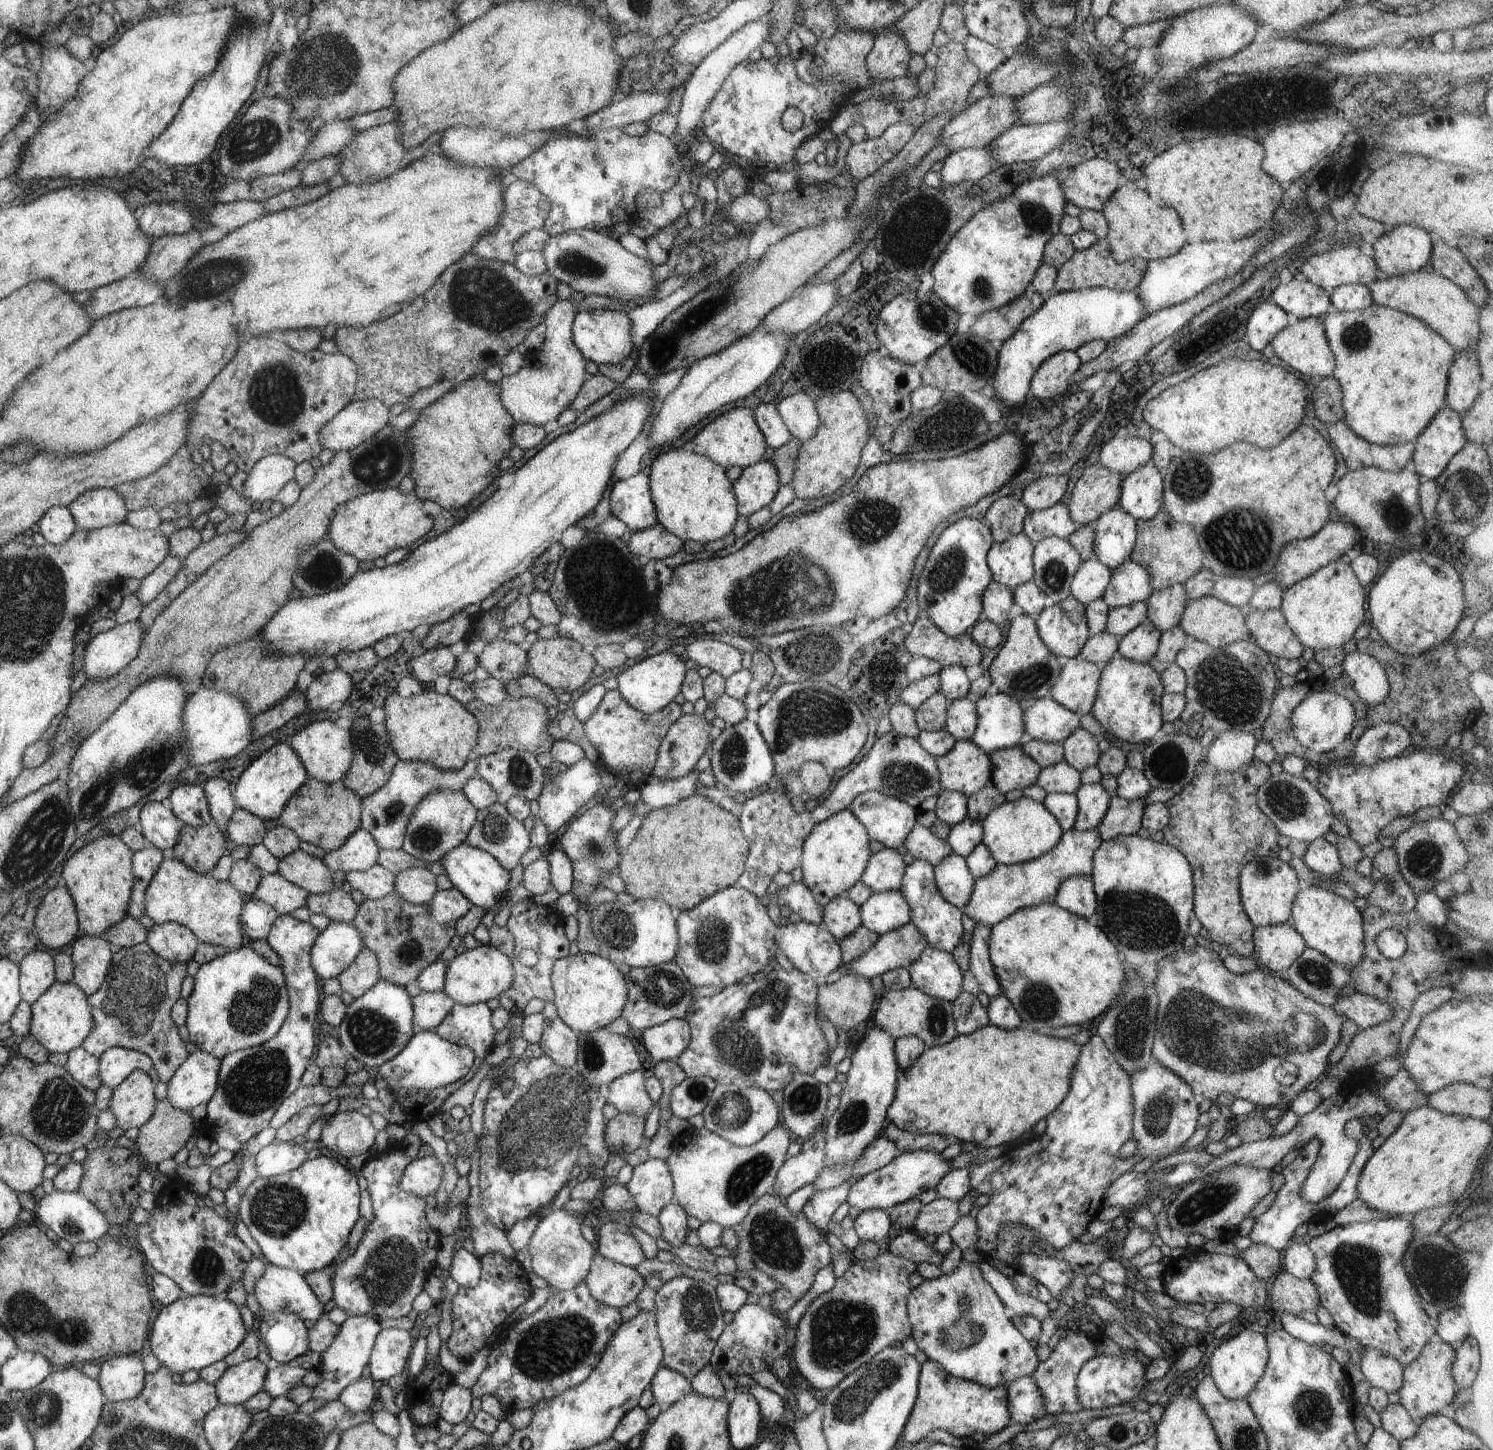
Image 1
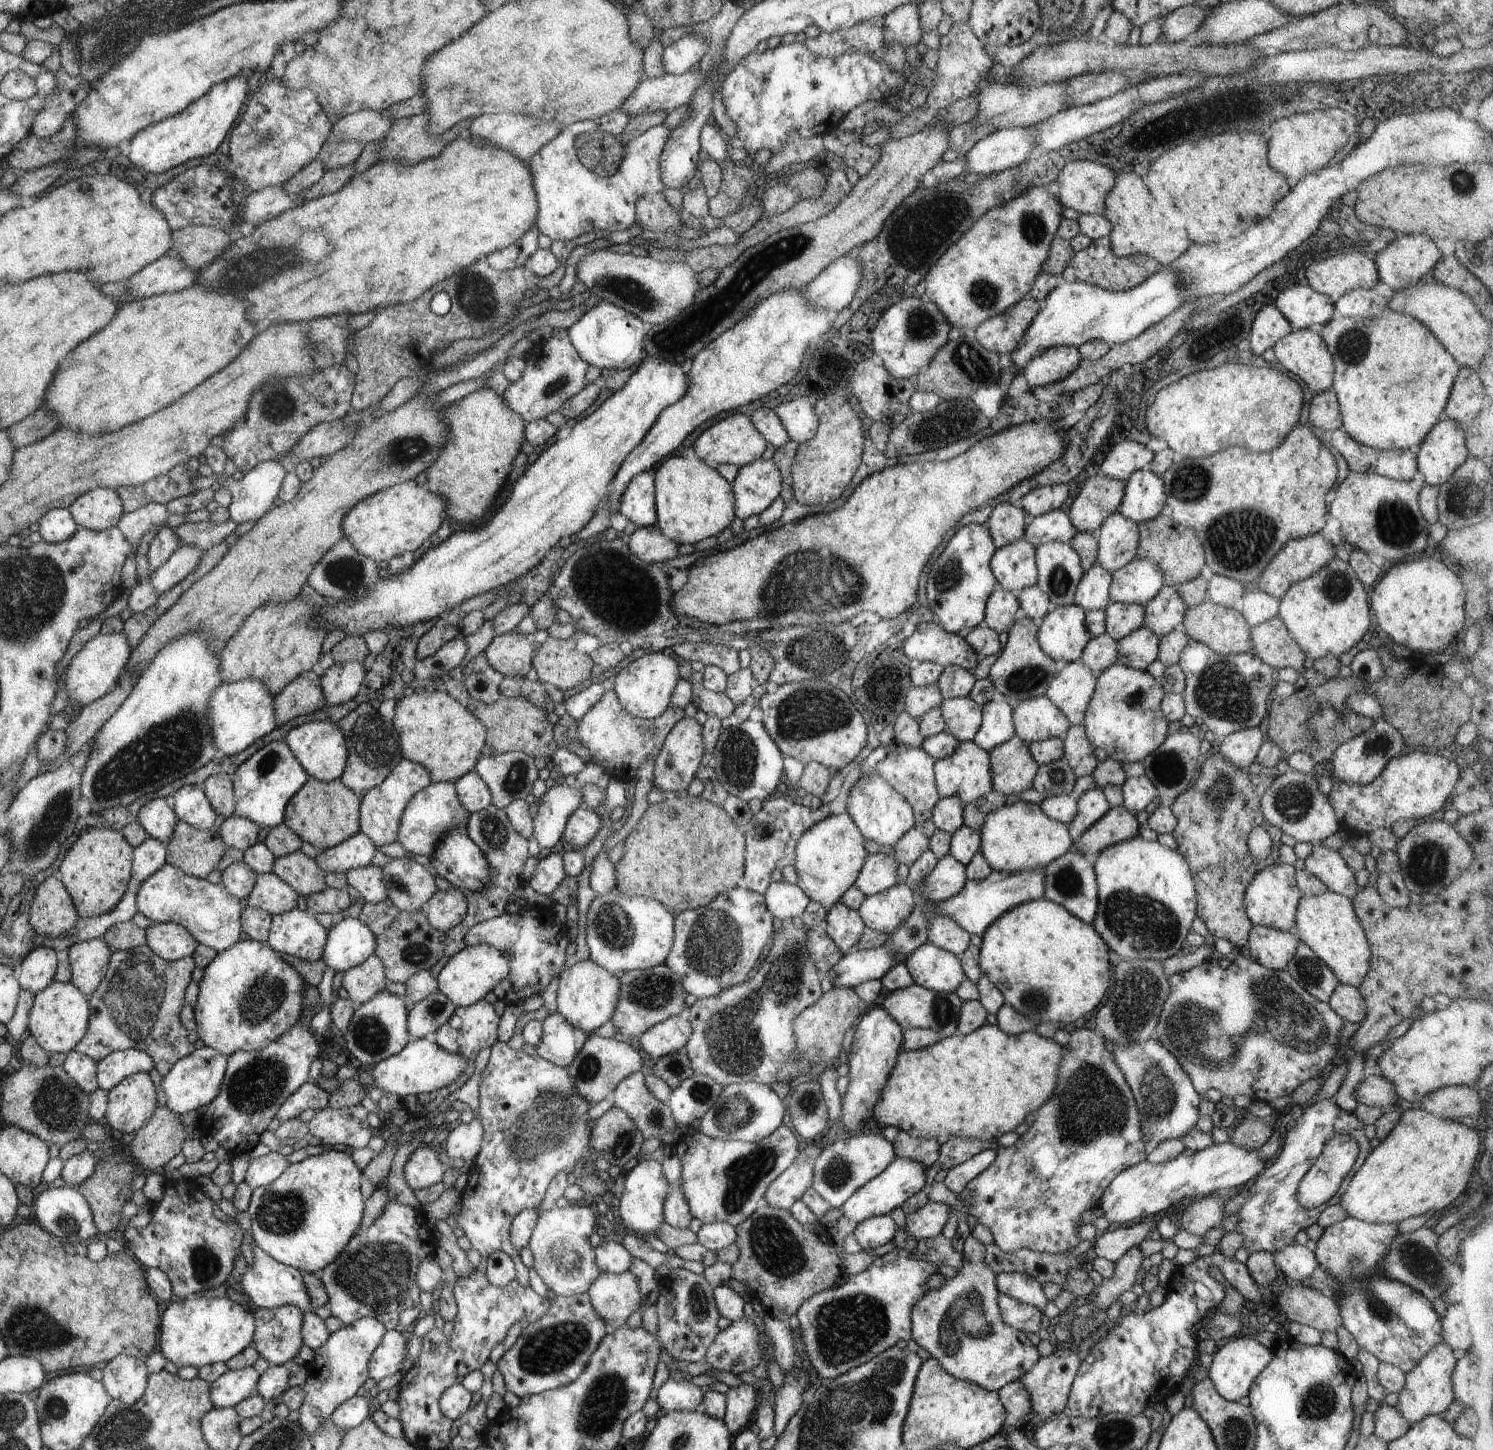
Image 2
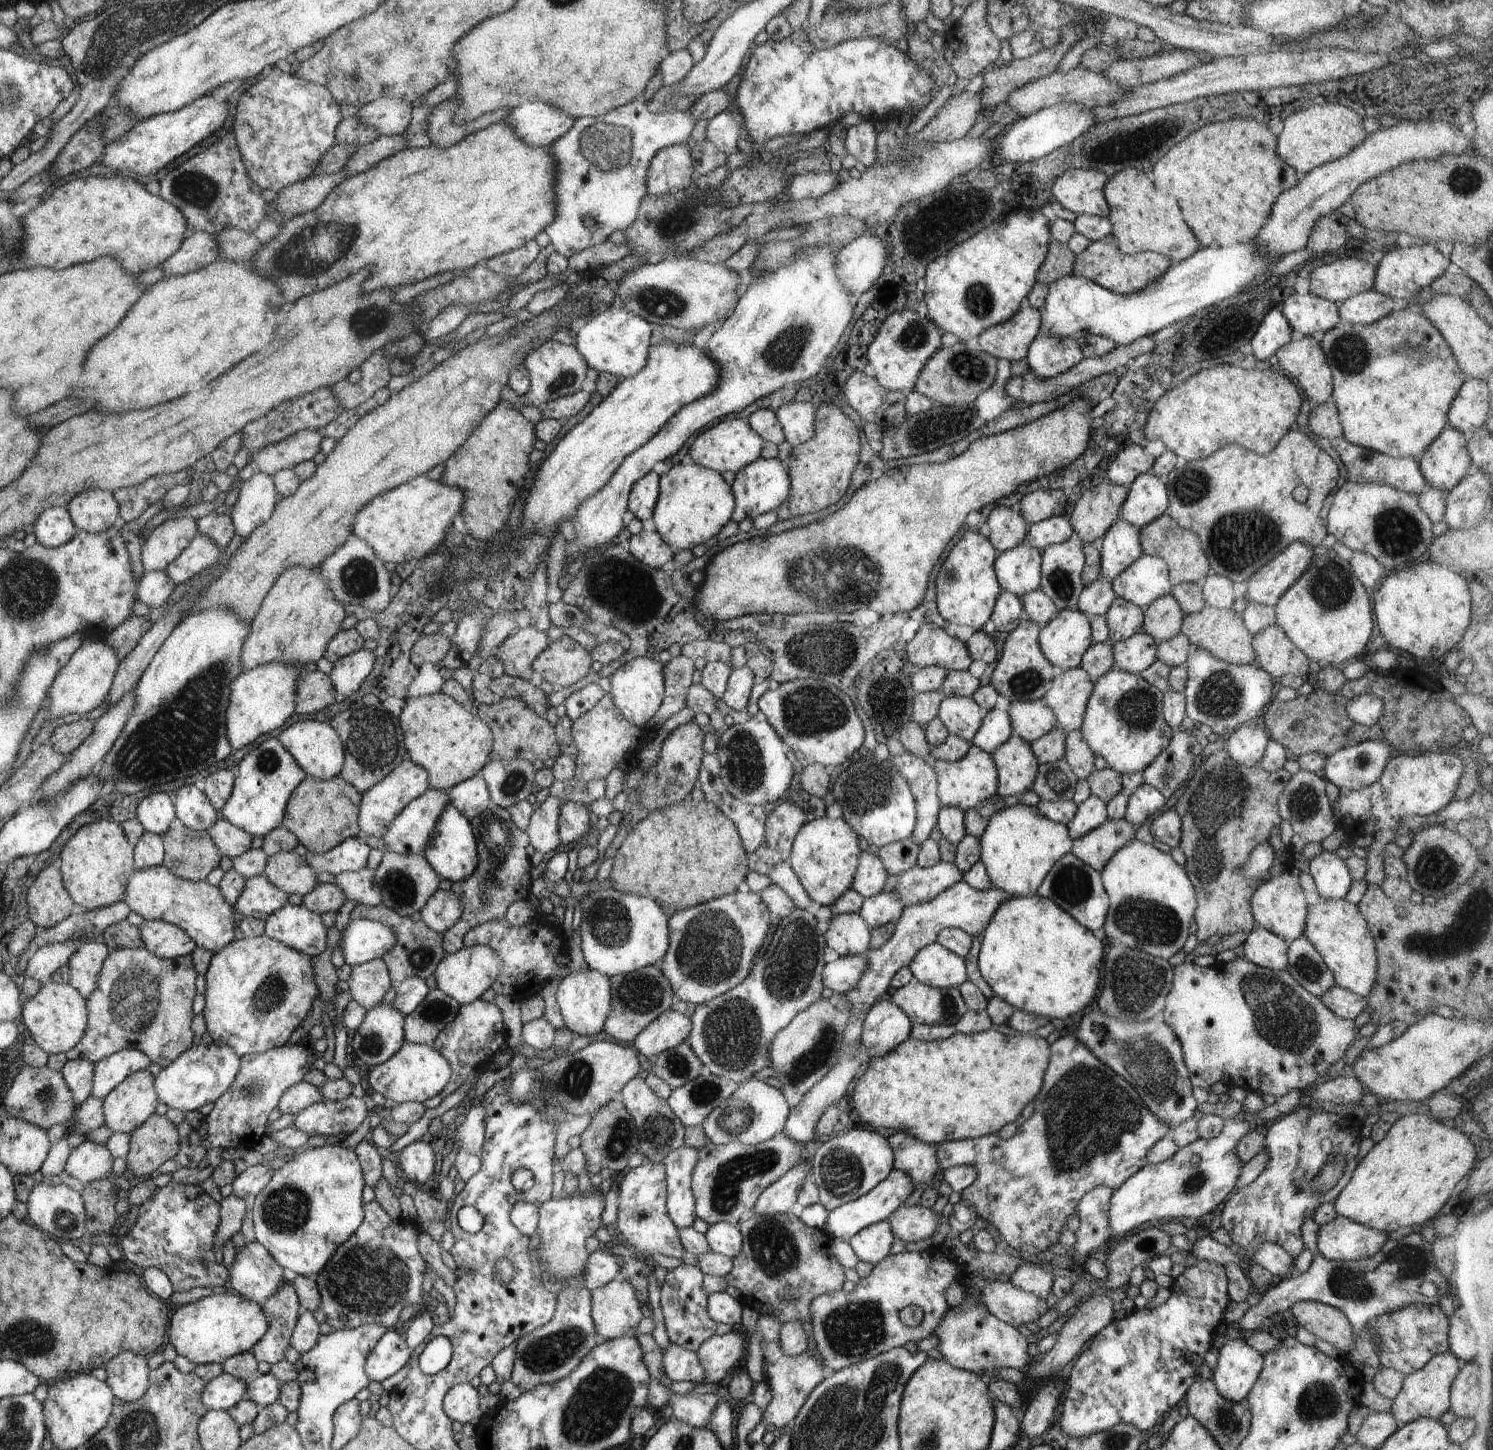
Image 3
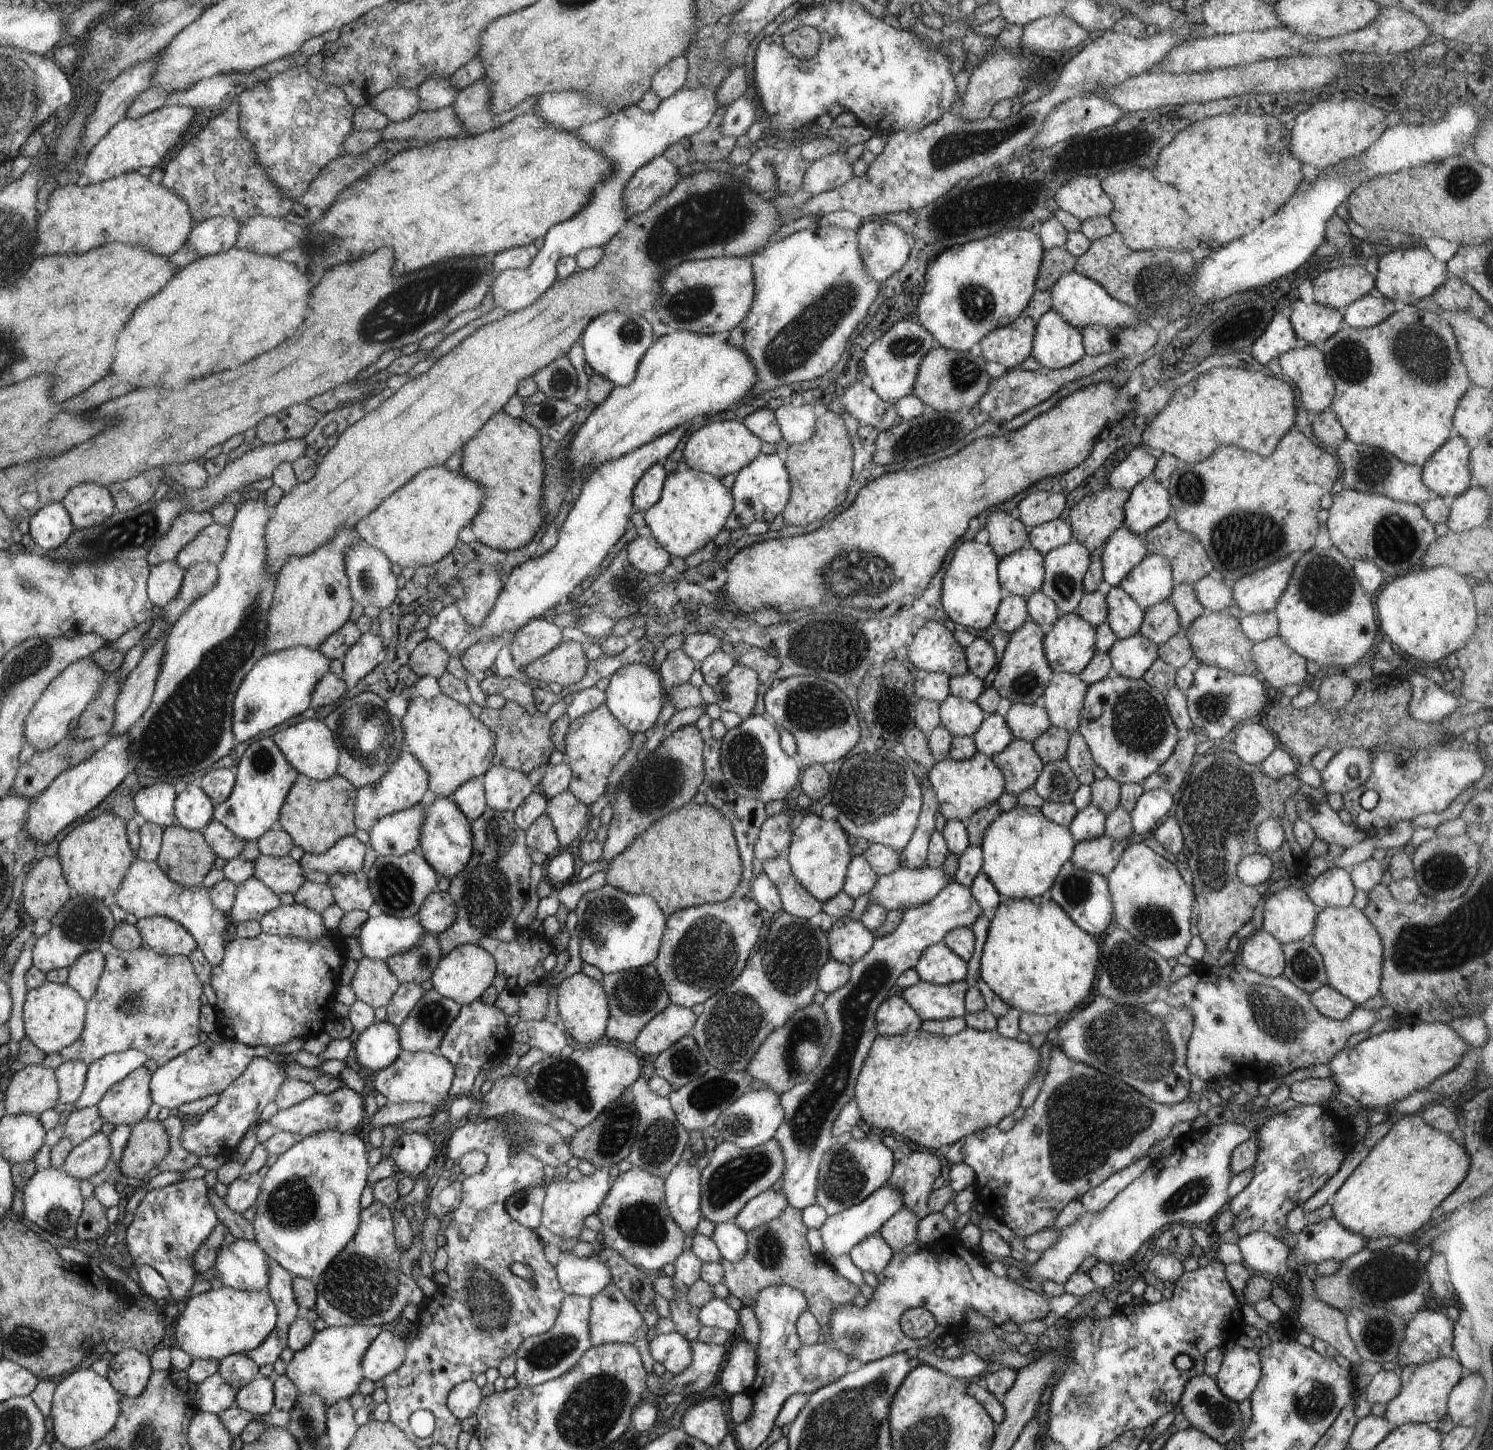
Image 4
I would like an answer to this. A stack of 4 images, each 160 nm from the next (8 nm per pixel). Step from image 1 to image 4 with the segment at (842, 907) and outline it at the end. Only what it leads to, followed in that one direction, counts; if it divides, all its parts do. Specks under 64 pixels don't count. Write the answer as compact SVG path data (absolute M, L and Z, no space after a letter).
M850 917L835 920L827 932L829 954L838 962L852 966L871 948L876 936L859 920Z

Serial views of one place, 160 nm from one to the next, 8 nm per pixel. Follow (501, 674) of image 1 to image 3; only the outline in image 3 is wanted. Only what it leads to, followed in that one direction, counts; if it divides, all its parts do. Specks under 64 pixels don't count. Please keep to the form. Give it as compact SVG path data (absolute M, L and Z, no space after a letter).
M530 625L505 638L494 649L494 655L502 660L506 675L530 678L535 676L533 662L548 645L547 632L537 631Z

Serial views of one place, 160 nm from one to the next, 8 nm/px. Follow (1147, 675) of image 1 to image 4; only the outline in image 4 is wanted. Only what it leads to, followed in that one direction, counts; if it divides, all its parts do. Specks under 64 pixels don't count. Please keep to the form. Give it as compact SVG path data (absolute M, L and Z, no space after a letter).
M1114 673L1087 688L1078 732L1086 741L1096 766L1104 768L1107 776L1120 784L1141 783L1170 758L1171 752L1179 741L1178 729L1165 703L1165 694L1146 684L1145 680L1129 679Z

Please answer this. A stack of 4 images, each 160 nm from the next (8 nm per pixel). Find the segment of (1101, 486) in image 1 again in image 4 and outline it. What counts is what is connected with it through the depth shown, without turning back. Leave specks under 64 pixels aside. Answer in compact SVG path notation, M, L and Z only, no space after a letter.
M1107 486L1104 490L1085 495L1082 500L1072 506L1070 514L1068 514L1067 521L1071 526L1074 540L1082 543L1089 551L1104 546L1107 538L1110 538L1115 530L1124 527L1123 508L1129 496L1129 490L1115 489L1110 486Z

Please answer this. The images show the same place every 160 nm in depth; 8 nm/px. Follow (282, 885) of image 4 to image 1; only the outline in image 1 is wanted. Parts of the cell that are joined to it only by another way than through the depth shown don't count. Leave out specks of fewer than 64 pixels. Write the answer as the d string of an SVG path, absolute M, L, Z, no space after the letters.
M300 847L288 857L279 859L277 872L309 891L310 895L326 894L334 890L334 878L330 866Z

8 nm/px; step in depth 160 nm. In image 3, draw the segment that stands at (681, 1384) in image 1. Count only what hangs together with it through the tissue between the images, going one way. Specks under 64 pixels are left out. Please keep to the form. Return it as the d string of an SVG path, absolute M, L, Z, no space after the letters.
M673 1393L669 1396L667 1407L668 1416L682 1419L697 1427L709 1425L710 1414L718 1402L718 1396L712 1393L685 1395Z

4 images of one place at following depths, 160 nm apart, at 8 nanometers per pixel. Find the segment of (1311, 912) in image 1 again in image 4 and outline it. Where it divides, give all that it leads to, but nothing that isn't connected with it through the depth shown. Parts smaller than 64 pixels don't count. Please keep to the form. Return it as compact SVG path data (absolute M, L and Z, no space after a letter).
M1353 904L1347 907L1326 907L1317 914L1311 934L1312 944L1322 955L1327 984L1341 992L1346 998L1353 1000L1357 1006L1363 1006L1369 998L1379 994L1383 967L1383 946L1381 936L1362 910Z

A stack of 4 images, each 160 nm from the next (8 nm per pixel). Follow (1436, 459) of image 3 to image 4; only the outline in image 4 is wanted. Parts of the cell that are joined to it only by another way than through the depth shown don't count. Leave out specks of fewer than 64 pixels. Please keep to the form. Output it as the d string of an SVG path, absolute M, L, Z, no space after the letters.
M1452 436L1421 467L1422 482L1433 495L1456 498L1472 486L1469 467L1473 444Z

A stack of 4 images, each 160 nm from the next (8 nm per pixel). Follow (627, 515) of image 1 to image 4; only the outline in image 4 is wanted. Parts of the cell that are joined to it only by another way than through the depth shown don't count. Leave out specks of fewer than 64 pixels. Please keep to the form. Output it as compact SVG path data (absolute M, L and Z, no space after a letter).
M660 463L650 468L633 490L634 510L646 512L648 509L652 509L661 500L660 490L662 490L662 484L665 484L664 480L666 479L666 472Z

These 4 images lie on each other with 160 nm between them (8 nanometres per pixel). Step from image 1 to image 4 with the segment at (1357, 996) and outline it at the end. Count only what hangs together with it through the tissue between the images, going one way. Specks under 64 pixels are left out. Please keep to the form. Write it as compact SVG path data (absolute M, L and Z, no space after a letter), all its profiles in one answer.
M1328 984L1321 986L1310 996L1311 1001L1324 1016L1337 1021L1344 1020L1358 1008L1353 1000L1346 998Z

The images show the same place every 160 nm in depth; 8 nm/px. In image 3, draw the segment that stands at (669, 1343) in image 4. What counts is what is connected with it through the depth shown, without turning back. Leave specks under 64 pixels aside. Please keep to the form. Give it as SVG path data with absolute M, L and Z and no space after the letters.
M672 1343L667 1350L662 1350L665 1375L673 1381L690 1380L704 1383L706 1371L694 1351Z

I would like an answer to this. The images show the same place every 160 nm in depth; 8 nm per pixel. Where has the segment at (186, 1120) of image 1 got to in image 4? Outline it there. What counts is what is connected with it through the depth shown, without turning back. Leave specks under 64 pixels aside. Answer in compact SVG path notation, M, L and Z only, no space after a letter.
M149 1120L131 1126L129 1141L118 1164L123 1176L143 1179L171 1152L168 1130L160 1121Z

